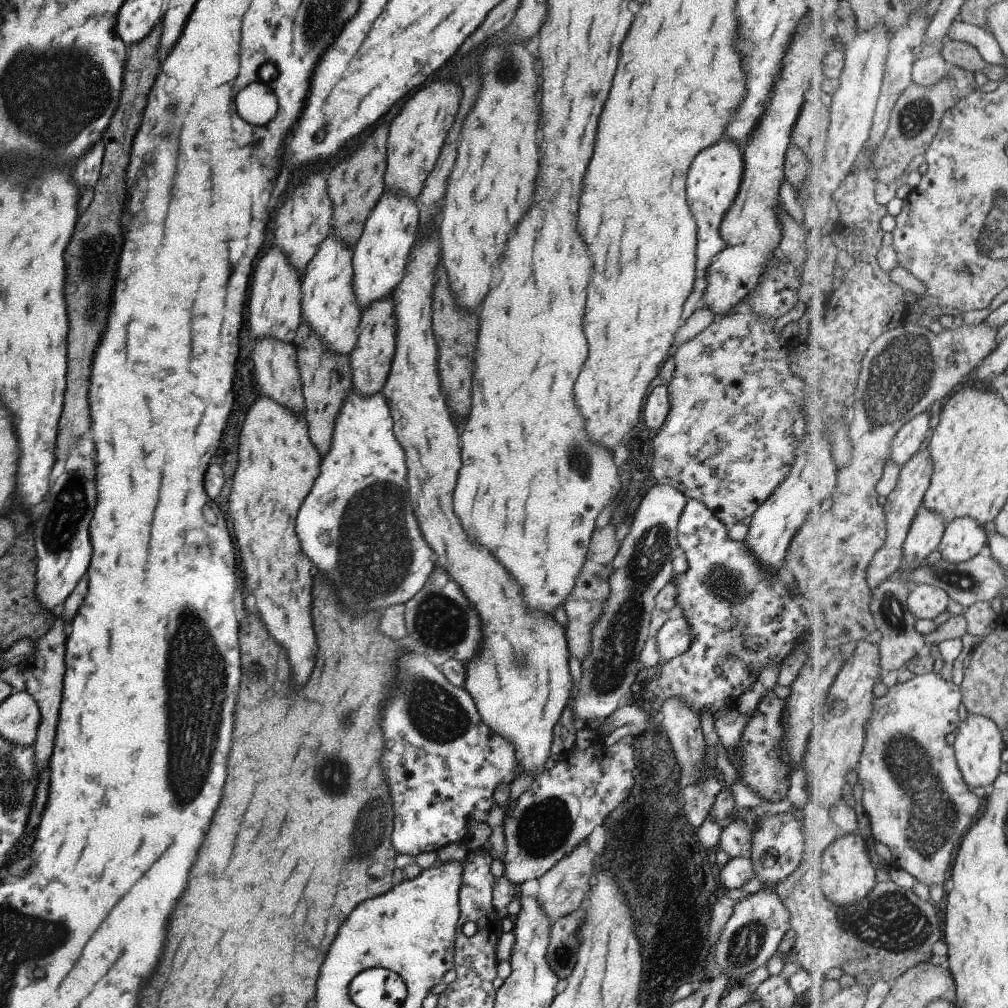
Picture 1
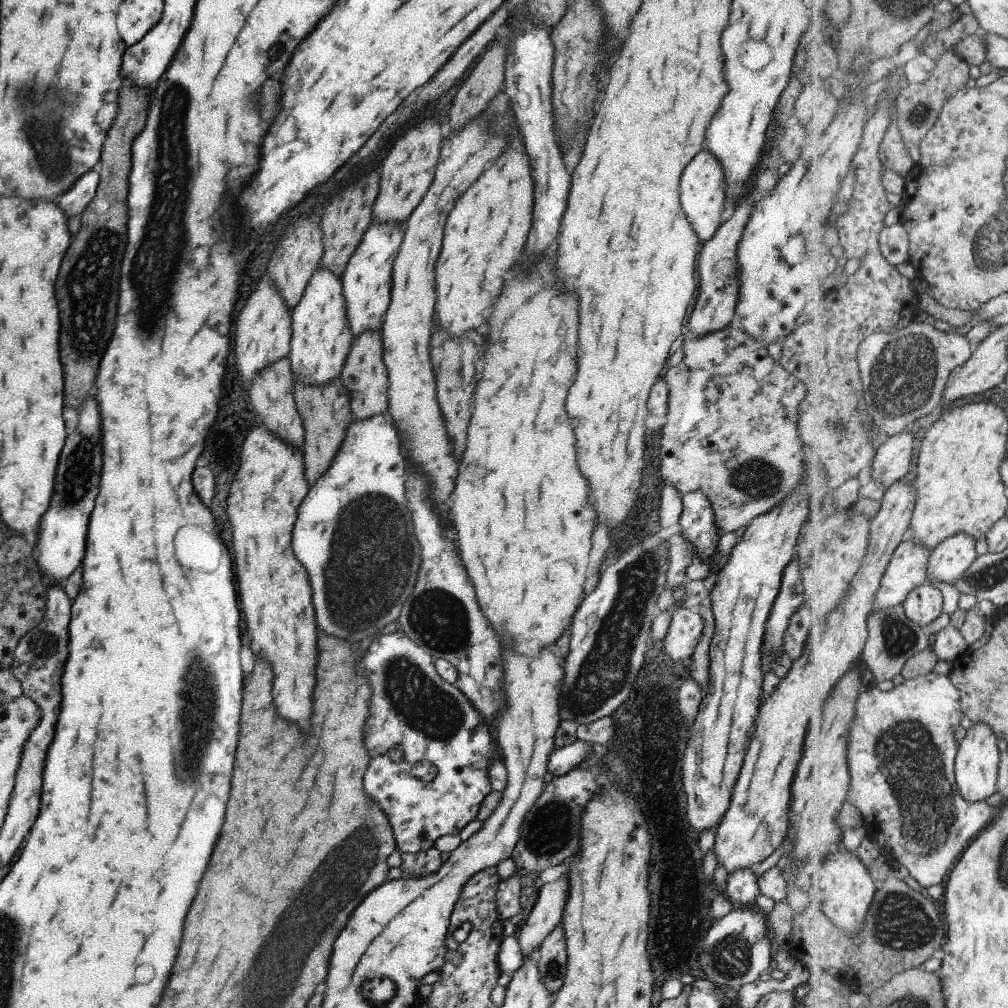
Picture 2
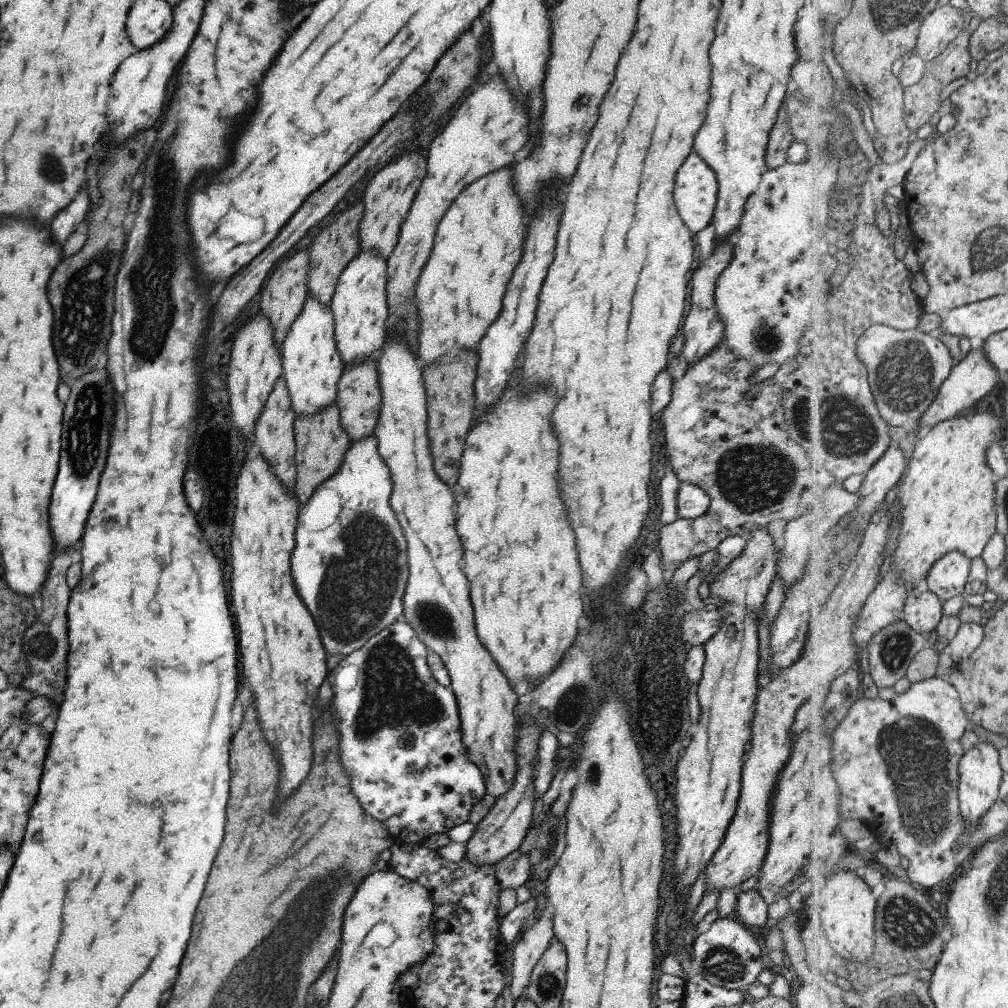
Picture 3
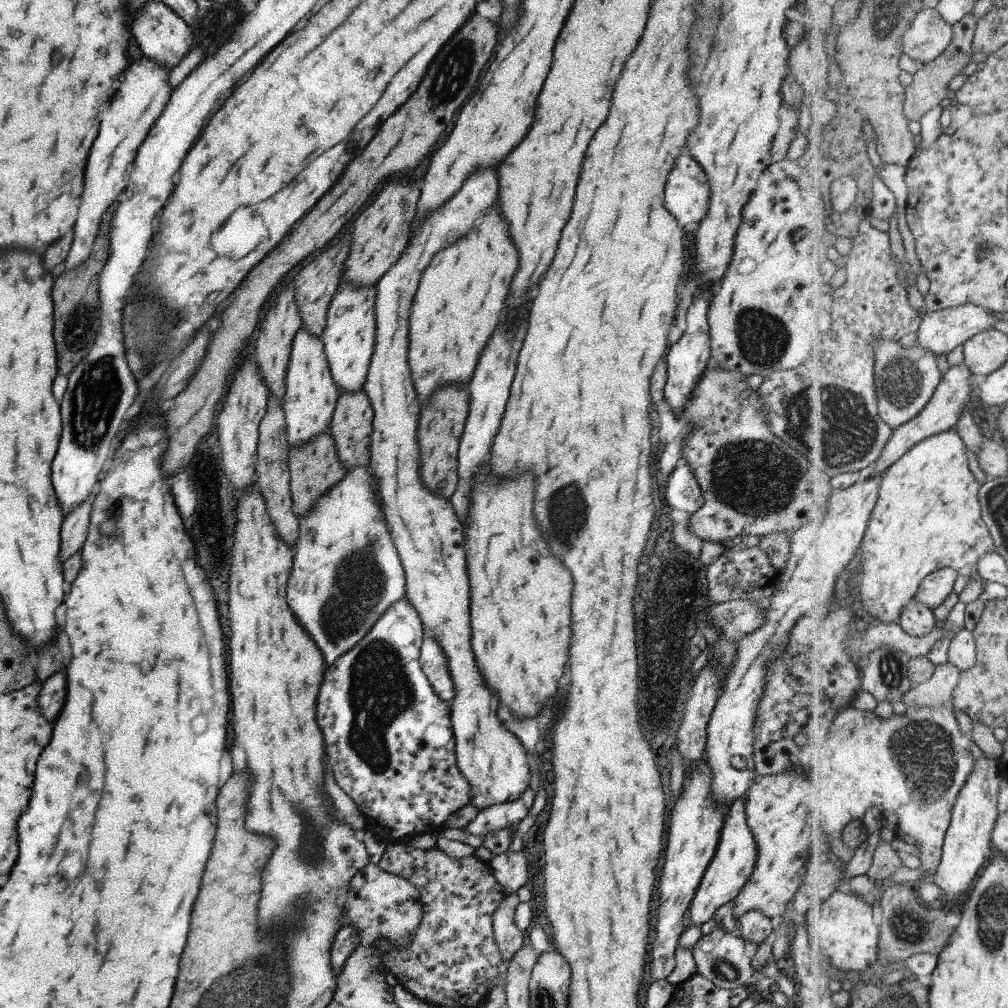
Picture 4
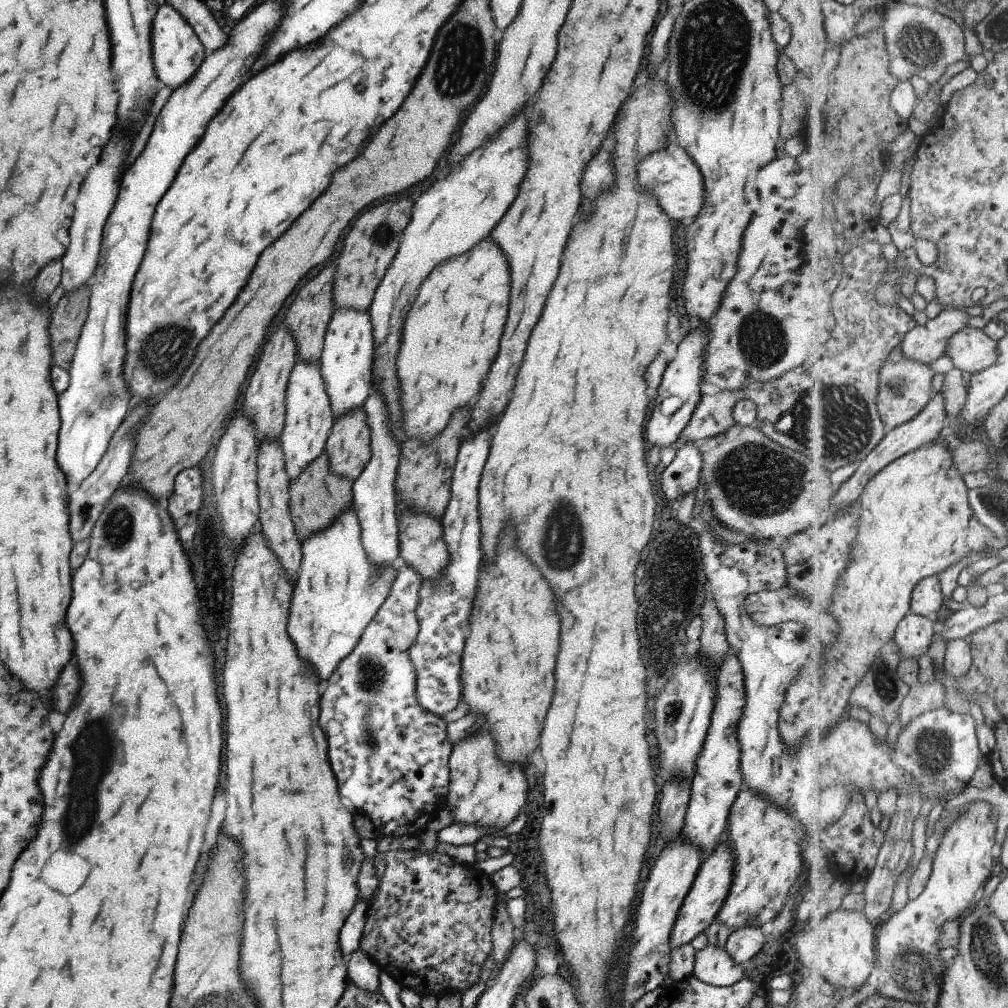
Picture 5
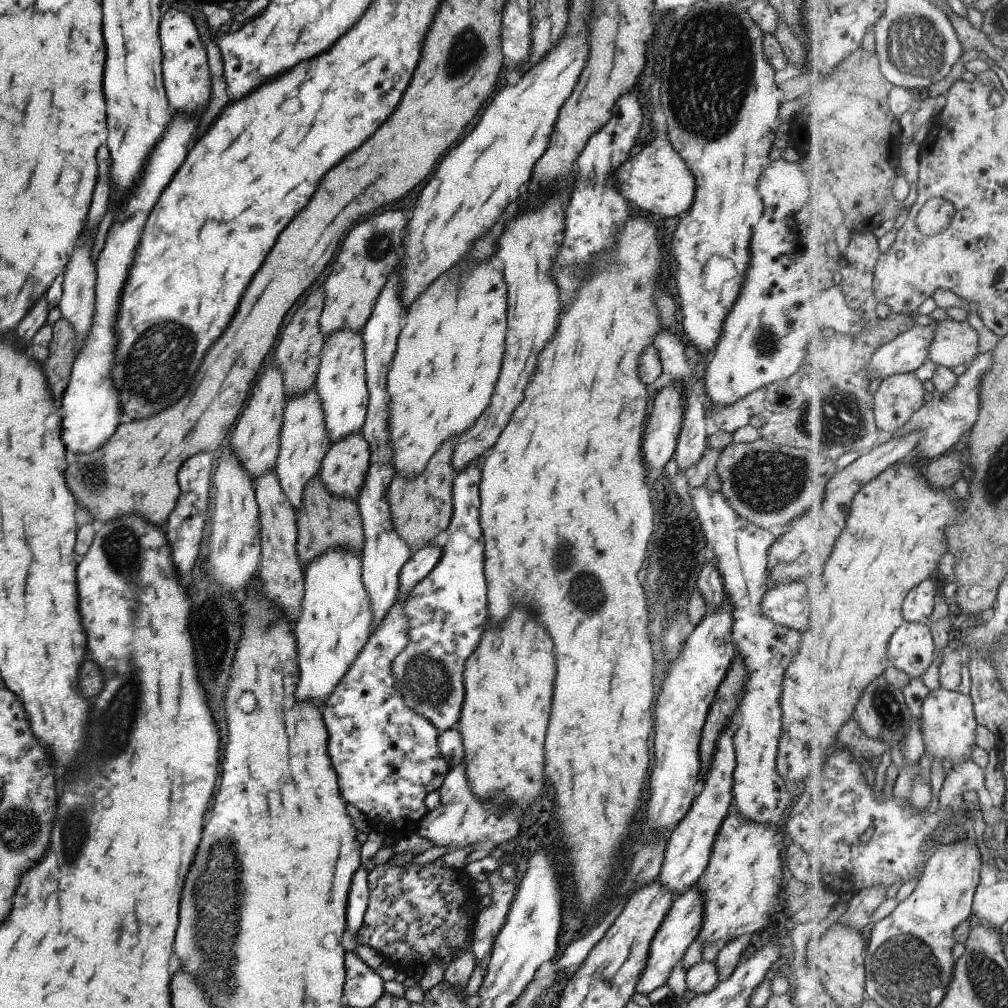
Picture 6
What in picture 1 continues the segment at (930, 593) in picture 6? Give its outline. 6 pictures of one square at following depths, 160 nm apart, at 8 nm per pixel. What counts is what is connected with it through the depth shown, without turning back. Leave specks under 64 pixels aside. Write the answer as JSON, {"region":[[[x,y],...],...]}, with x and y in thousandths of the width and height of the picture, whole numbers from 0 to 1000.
{"region":[[[949,514],[939,522],[931,545],[936,556],[949,562],[964,557],[972,549],[979,547],[979,528],[967,514]]]}

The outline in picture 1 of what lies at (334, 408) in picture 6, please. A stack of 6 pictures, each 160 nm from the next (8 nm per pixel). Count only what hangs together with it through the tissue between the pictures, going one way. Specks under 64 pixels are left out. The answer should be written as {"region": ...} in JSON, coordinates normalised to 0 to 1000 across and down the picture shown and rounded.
{"region":[[[381,188],[365,213],[359,232],[349,246],[349,287],[356,308],[362,308],[368,300],[384,296],[400,276],[402,258],[415,228],[413,204],[413,200],[404,194]]]}

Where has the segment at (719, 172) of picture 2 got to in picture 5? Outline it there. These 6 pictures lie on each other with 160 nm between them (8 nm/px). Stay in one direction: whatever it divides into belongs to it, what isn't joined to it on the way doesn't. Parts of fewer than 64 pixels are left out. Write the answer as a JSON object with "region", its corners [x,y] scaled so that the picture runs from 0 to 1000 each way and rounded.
{"region":[[[664,145],[660,149],[654,149],[646,155],[642,155],[632,165],[632,179],[638,185],[638,188],[644,188],[650,192],[650,196],[656,202],[656,208],[670,220],[680,216],[689,216],[689,212],[695,208],[697,200],[697,179],[691,169],[691,165],[686,161],[686,157],[672,145]]]}

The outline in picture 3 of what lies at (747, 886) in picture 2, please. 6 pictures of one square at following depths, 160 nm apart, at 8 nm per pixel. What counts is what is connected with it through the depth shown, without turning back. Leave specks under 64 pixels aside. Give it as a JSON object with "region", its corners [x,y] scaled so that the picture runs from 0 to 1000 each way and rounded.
{"region":[[[748,881],[730,887],[727,906],[739,919],[762,919],[763,901]]]}

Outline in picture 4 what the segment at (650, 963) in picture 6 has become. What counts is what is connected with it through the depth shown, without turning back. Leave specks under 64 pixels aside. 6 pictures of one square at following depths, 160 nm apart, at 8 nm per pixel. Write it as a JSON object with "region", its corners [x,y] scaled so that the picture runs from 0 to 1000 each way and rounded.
{"region":[[[731,792],[726,796],[717,808],[717,817],[713,823],[713,833],[709,841],[709,847],[701,862],[697,865],[695,875],[689,883],[689,887],[683,900],[684,920],[695,919],[695,917],[707,911],[709,904],[722,894],[728,893],[735,879],[739,877],[749,856],[751,841],[745,824],[741,823],[739,810],[737,810],[737,793]]]}

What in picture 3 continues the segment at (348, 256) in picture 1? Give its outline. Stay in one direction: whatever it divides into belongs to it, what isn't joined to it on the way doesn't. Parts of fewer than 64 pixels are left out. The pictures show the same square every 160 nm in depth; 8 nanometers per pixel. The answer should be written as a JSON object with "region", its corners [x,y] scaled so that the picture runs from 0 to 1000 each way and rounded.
{"region":[[[304,293],[299,310],[288,321],[277,343],[280,374],[293,411],[310,412],[333,396],[333,381],[341,359],[331,338],[331,317],[328,307],[309,293]]]}

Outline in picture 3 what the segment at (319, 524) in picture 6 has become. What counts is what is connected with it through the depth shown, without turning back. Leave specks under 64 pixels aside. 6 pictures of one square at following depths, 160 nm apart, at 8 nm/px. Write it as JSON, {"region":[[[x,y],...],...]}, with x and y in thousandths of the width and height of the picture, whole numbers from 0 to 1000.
{"region":[[[331,399],[310,412],[295,410],[291,427],[294,438],[292,450],[294,471],[290,486],[296,494],[297,501],[300,501],[307,496],[318,477],[326,474],[336,464],[341,448],[345,445],[348,437],[337,422],[336,406]]]}

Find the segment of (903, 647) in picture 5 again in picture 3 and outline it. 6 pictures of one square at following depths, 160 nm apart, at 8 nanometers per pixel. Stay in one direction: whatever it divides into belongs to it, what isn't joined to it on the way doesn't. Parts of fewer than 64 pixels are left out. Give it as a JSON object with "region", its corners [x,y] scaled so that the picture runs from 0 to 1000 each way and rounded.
{"region":[[[906,583],[899,595],[896,614],[913,628],[930,625],[937,612],[936,598],[935,593],[928,587],[922,584],[915,587]]]}

